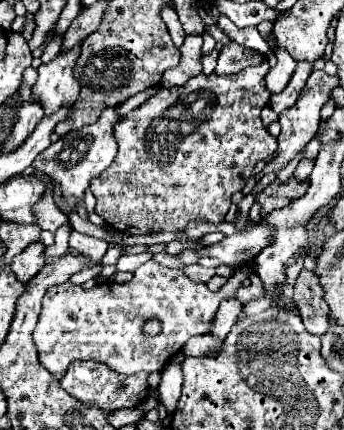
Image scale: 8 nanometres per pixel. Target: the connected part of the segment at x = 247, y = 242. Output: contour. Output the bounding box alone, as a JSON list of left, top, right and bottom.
[174,227,274,267]

